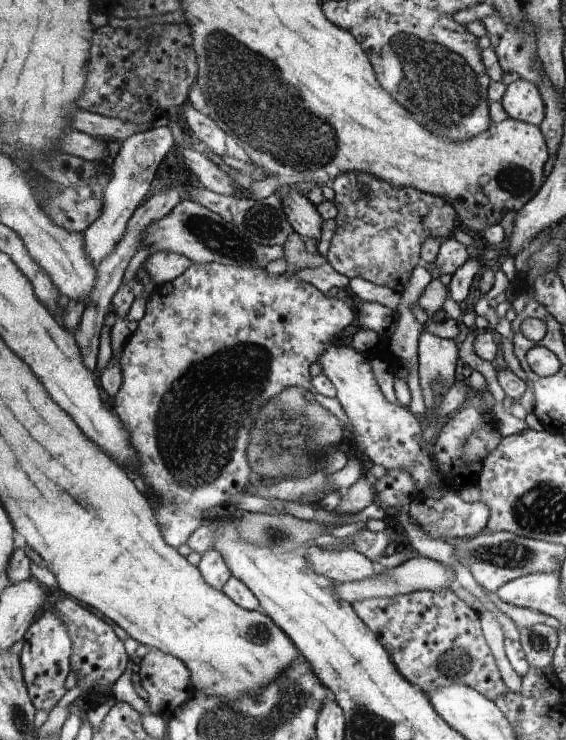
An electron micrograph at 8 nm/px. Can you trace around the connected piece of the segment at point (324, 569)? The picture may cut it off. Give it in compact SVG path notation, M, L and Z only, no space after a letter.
M311 545L306 559L315 572L337 584L357 582L379 575L374 562L357 548L321 548Z

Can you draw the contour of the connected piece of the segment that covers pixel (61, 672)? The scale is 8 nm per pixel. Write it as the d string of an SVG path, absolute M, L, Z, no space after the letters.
M42 612L31 625L24 639L24 646L20 652L23 660L24 679L27 681L28 691L33 697L34 705L40 711L51 712L68 691L66 680L72 668L73 641L67 625L55 612Z

